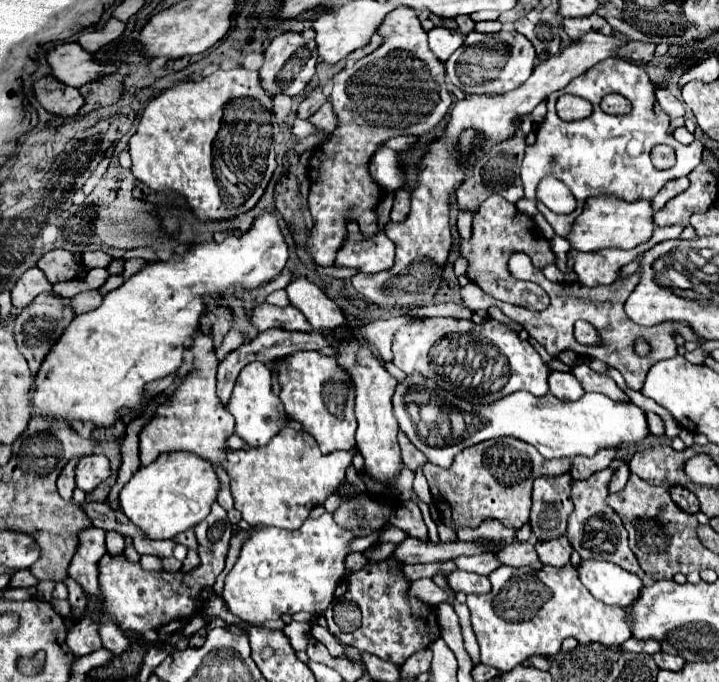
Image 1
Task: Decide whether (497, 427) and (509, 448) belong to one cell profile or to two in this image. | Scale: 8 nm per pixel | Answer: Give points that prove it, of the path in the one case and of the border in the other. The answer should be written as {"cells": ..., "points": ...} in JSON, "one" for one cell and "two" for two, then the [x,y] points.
{"cells":"two","points":[[454,461],[454,458],[463,449],[483,441],[501,437],[514,437],[519,439],[519,441],[524,441],[532,445],[548,460],[563,457]]}

